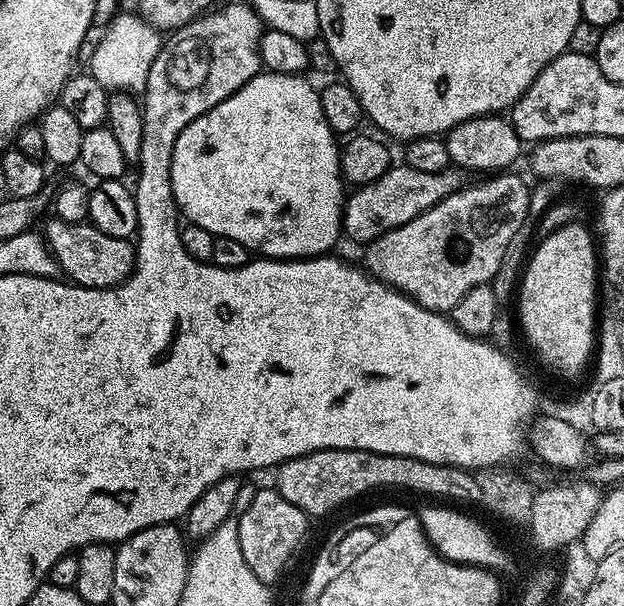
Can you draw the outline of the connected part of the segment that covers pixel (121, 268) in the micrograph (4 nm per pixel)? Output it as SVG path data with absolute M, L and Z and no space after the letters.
M55 216L49 218L44 226L43 237L51 257L56 260L59 273L64 273L61 275L67 281L77 286L105 290L111 286L121 286L131 276L136 263L136 247L129 239L106 236L106 232L102 232L87 220L63 222Z

